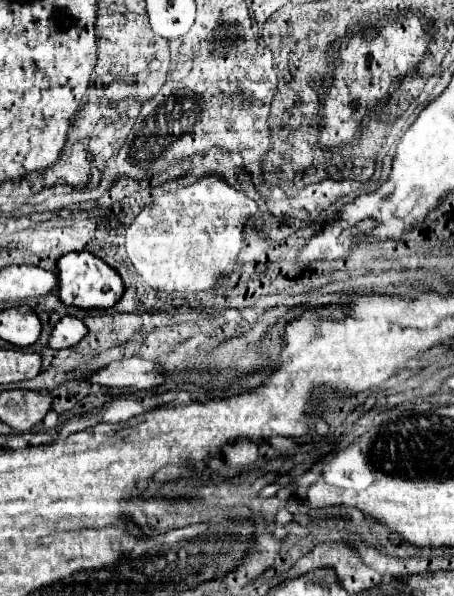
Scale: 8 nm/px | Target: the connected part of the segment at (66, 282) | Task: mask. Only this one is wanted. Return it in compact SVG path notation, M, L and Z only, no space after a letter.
M70 252L58 262L58 296L68 306L78 308L110 308L124 296L124 282L112 266L108 266L102 258L92 252Z

